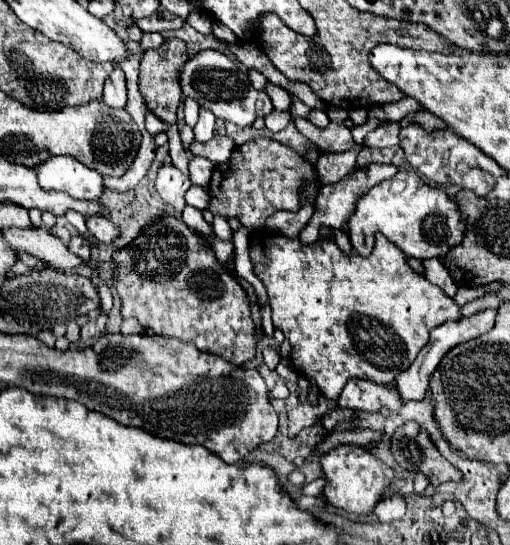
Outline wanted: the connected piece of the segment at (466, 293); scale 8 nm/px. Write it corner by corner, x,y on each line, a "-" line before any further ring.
459,286
457,294
455,294
455,302
457,302
459,306
463,306
463,304
467,304
467,302
471,302
471,300
481,298
483,294
485,294
485,290
483,290
481,286

